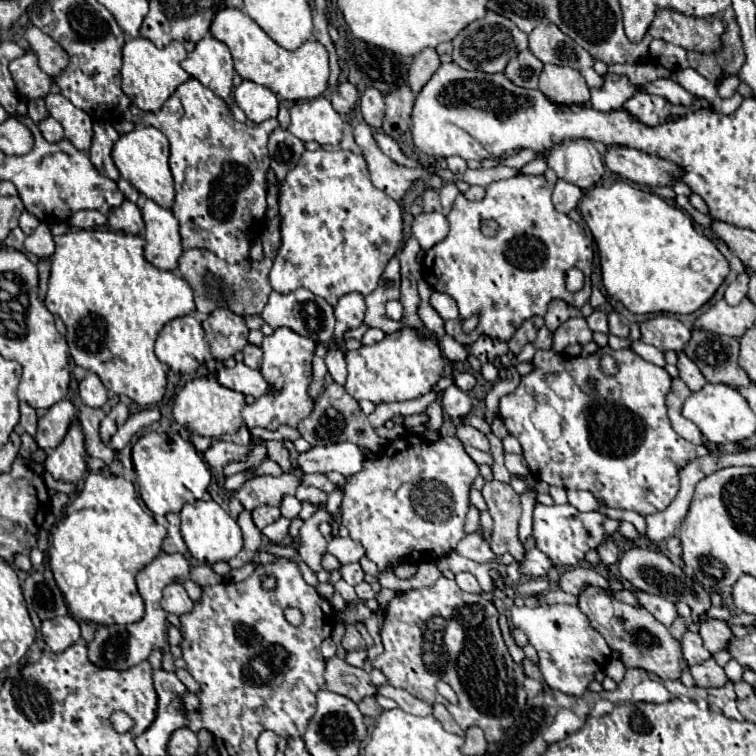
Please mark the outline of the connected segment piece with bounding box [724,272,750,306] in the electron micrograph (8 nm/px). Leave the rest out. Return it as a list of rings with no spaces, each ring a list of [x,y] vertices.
[[[742,272],[742,274],[726,288],[726,296],[724,296],[724,298],[726,298],[728,304],[734,306],[734,304],[738,304],[738,302],[748,294],[748,280],[750,280],[748,274]]]

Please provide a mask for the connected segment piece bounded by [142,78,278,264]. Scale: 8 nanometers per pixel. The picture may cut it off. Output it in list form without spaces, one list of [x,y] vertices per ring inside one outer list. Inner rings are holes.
[[[196,78],[180,84],[176,92],[166,100],[158,112],[146,112],[142,124],[158,128],[170,142],[170,170],[174,176],[176,198],[172,214],[180,224],[180,238],[184,248],[206,248],[218,258],[236,264],[250,258],[250,244],[256,236],[256,228],[266,218],[266,190],[268,190],[268,138],[278,128],[278,120],[266,120],[258,126],[240,124],[228,112],[228,104],[212,90],[202,86]]]

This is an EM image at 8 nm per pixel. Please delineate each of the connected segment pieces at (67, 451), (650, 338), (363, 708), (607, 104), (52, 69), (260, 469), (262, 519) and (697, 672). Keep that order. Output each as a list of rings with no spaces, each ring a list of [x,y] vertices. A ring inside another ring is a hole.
[[[72,424],[62,444],[48,452],[44,460],[46,472],[52,474],[54,480],[64,480],[76,484],[86,472],[86,450],[84,450],[84,434],[78,424]]]
[[[656,316],[640,324],[642,342],[652,344],[656,348],[680,352],[690,340],[690,328],[684,326],[680,320],[670,316]]]
[[[366,696],[360,704],[358,704],[358,708],[360,708],[360,712],[366,716],[366,718],[378,718],[380,714],[382,714],[382,708],[374,702],[374,698],[372,696]]]
[[[616,74],[604,76],[604,90],[592,90],[592,108],[600,112],[610,112],[620,108],[638,90],[624,78]]]
[[[36,26],[26,28],[24,40],[28,42],[28,48],[36,54],[38,66],[48,76],[56,76],[64,70],[64,66],[68,66],[68,54],[64,52],[64,48]]]
[[[266,458],[262,464],[258,464],[258,466],[252,466],[250,470],[254,470],[254,476],[264,476],[264,474],[270,474],[270,476],[280,476],[282,474],[282,468],[276,464],[276,462],[272,462],[270,458]]]
[[[258,506],[256,510],[252,510],[252,520],[256,524],[256,528],[264,528],[272,522],[276,522],[280,518],[280,510],[272,508],[272,506]]]
[[[708,658],[702,664],[690,666],[690,672],[696,680],[696,686],[702,686],[702,688],[718,688],[718,686],[724,686],[728,682],[724,668],[718,666],[714,658]]]

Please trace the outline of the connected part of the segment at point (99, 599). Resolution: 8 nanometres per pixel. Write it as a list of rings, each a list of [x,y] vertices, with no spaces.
[[[100,472],[88,474],[82,492],[66,506],[64,518],[52,530],[52,544],[48,550],[54,580],[66,598],[70,614],[98,626],[138,622],[144,616],[144,600],[138,594],[134,576],[162,552],[164,536],[166,528],[142,510],[130,480],[122,476],[102,476]]]

